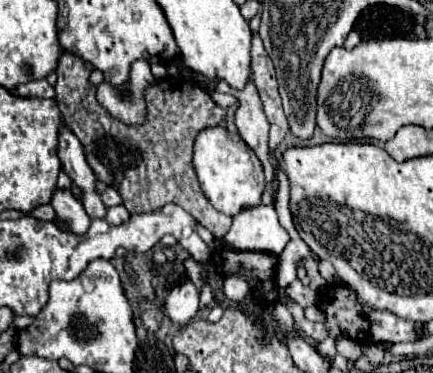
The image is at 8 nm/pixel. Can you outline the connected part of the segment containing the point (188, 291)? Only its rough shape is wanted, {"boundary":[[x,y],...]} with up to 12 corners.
{"boundary":[[188,280],[166,296],[166,316],[188,324],[198,312],[198,290]]}

